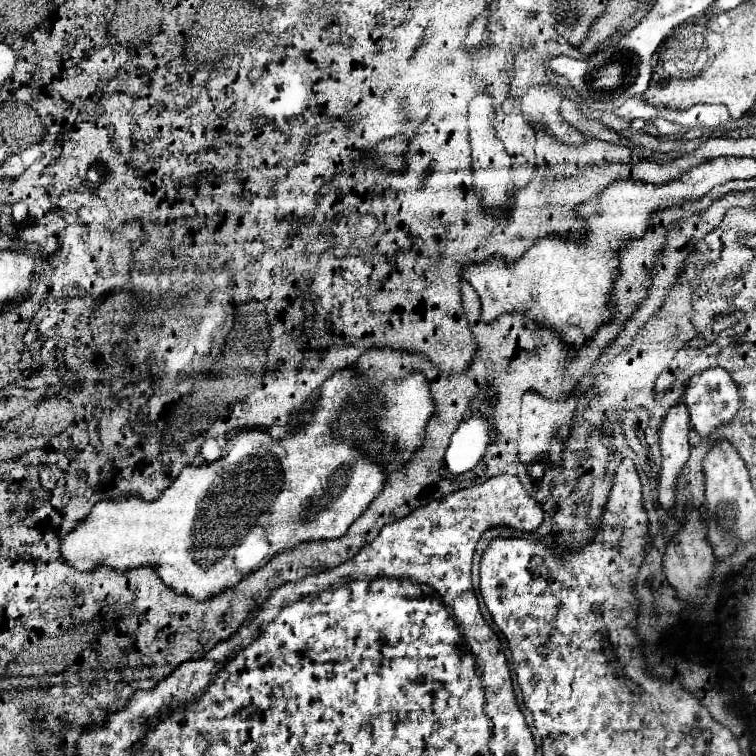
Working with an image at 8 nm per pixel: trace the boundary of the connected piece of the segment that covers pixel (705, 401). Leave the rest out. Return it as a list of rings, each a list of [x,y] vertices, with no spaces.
[[[713,367],[707,369],[695,377],[691,377],[689,387],[685,389],[685,405],[691,417],[691,427],[697,431],[699,437],[709,437],[709,433],[713,433],[717,427],[731,423],[733,417],[737,415],[739,409],[739,393],[737,393],[737,385],[733,383],[731,375],[727,375],[725,369],[721,367]]]

